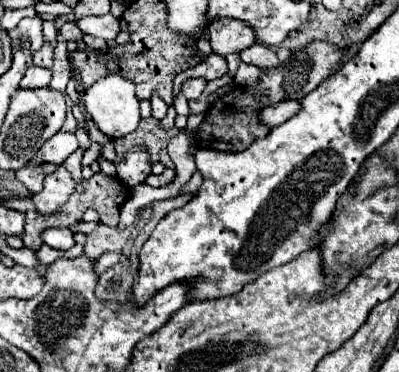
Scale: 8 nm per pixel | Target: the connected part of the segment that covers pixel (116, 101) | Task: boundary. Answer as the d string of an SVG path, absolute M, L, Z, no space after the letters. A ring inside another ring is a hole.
M106 75L100 81L96 81L90 89L86 89L84 105L86 105L86 111L92 117L94 125L110 139L120 139L120 137L126 137L128 133L136 131L136 127L142 119L132 83L128 83L128 79L124 79L120 75Z

